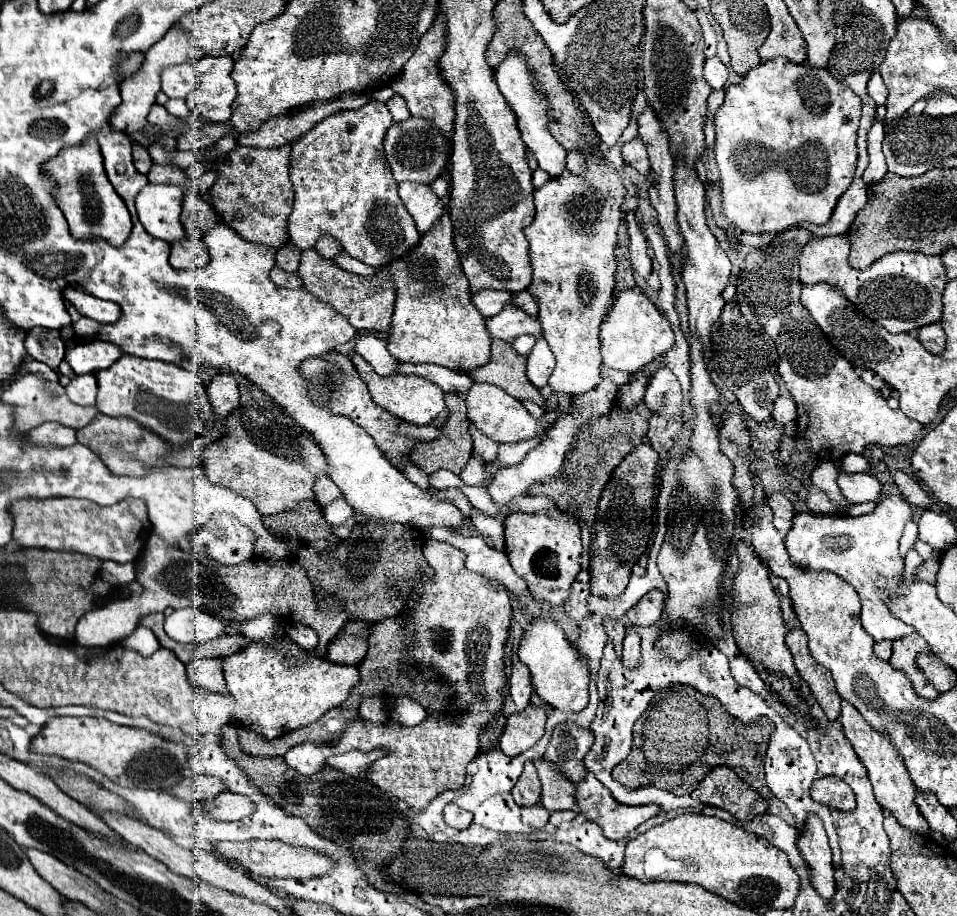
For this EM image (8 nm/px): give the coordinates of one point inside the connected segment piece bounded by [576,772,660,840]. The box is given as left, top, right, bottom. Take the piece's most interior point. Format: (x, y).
(617, 820)

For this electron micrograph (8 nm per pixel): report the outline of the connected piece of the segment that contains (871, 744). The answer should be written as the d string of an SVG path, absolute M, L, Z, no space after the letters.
M842 702L840 722L844 726L844 736L850 740L854 752L858 754L858 758L864 762L864 766L868 770L870 782L874 786L876 802L886 812L890 812L898 820L900 826L904 826L904 828L908 828L910 832L916 832L916 834L928 834L928 830L930 830L928 822L924 820L924 816L920 816L920 810L916 808L916 786L912 784L908 772L904 770L902 758L892 748L892 744L888 742L888 738L882 736L880 732L876 732L850 702Z

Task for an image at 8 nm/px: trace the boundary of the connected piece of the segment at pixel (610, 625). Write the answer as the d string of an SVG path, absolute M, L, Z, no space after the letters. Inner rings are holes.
M604 618L604 630L608 638L614 642L614 650L620 656L622 654L622 640L624 640L624 622L620 618Z

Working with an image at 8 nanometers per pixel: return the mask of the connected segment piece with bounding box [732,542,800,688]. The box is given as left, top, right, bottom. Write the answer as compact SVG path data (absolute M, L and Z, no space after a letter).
M738 542L736 554L740 560L740 568L734 574L734 584L732 584L732 598L734 598L734 610L732 610L732 630L738 648L746 658L754 664L756 670L770 670L772 672L782 672L784 676L792 678L796 688L800 688L800 678L792 662L792 654L784 644L784 636L788 628L784 626L782 612L780 612L780 602L774 594L774 588L768 578L768 568L766 564L754 554L750 546L744 542Z

